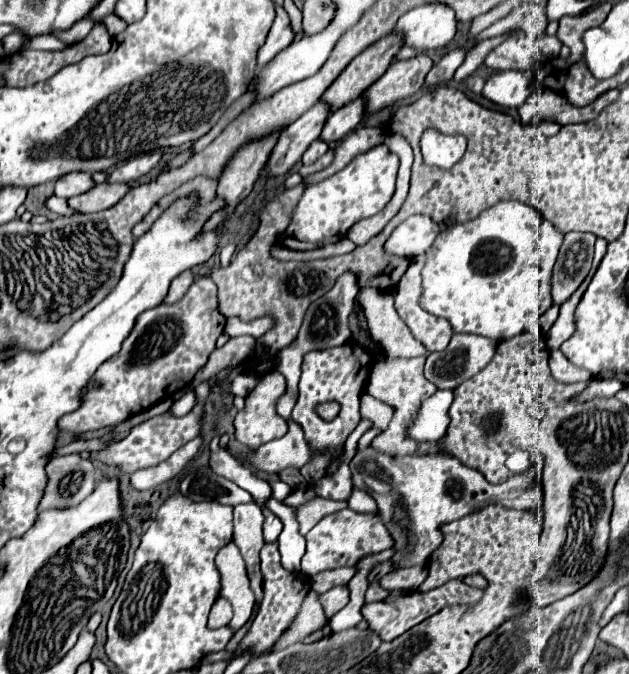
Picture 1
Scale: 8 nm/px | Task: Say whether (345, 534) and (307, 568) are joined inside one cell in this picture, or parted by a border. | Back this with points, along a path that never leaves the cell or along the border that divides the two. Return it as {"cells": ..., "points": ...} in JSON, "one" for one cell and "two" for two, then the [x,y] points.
{"cells":"one","points":[[337,540],[326,543]]}

